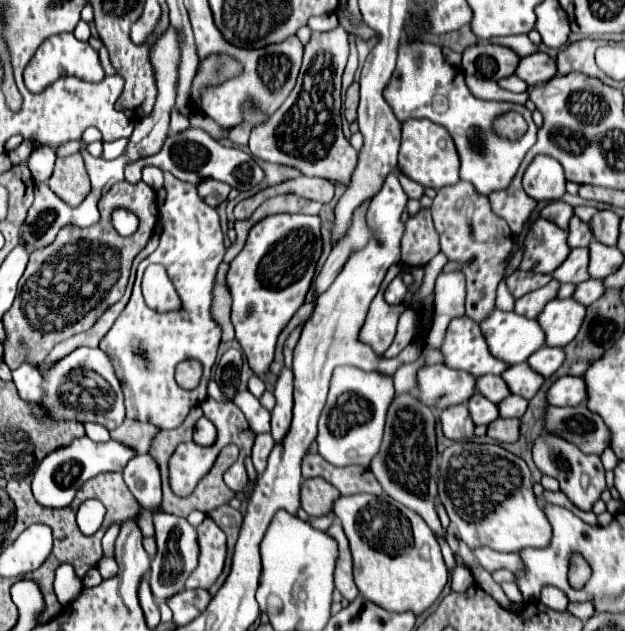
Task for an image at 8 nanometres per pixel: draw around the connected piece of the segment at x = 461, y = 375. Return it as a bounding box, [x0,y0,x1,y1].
[417,364,475,410]

